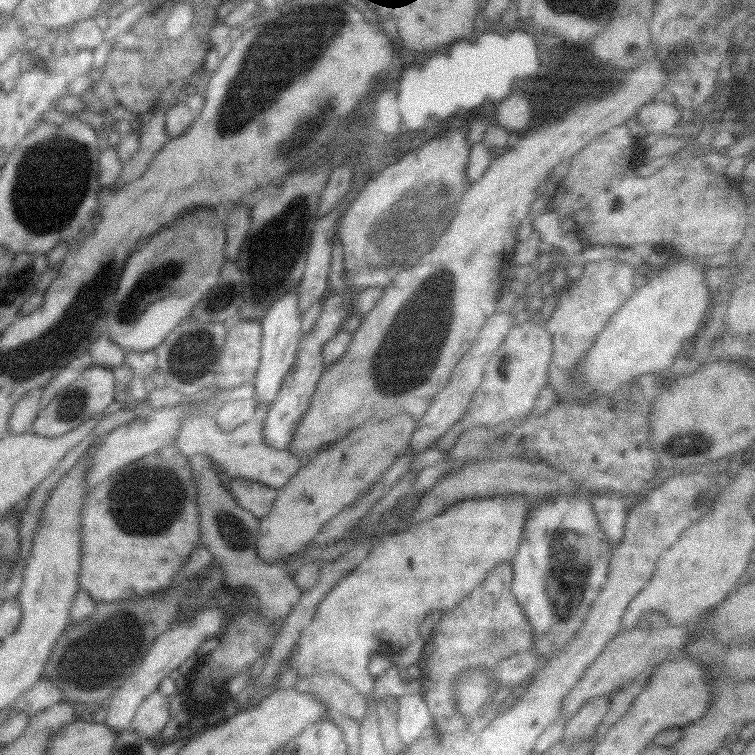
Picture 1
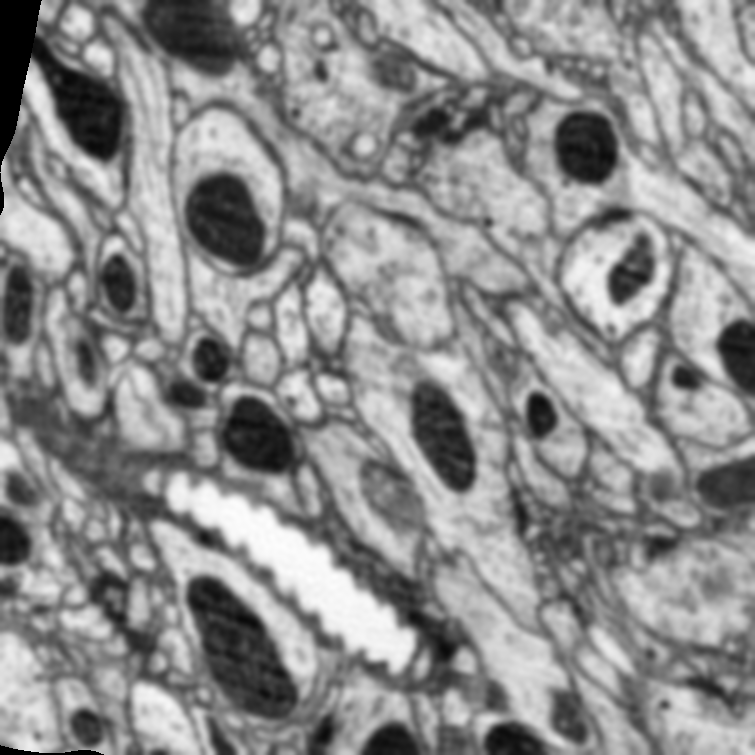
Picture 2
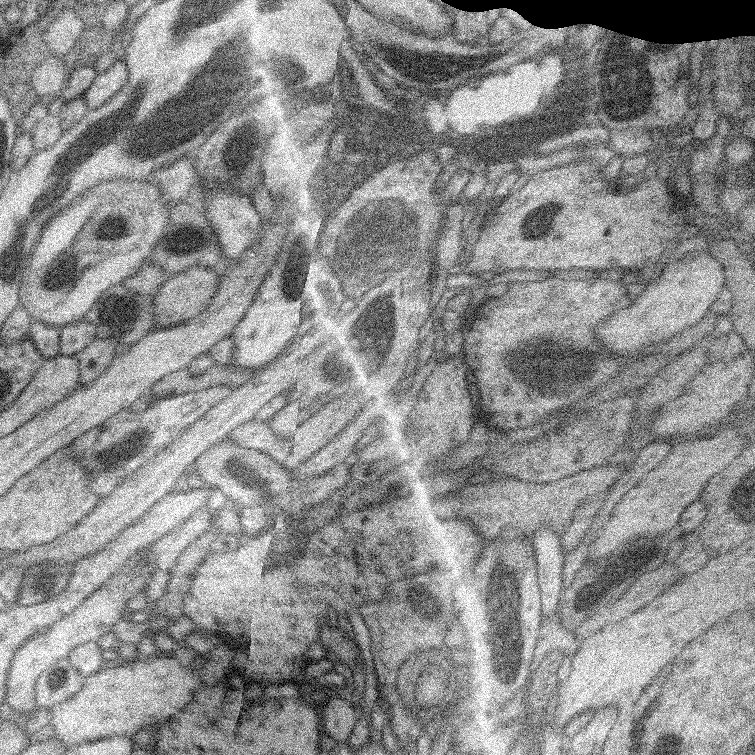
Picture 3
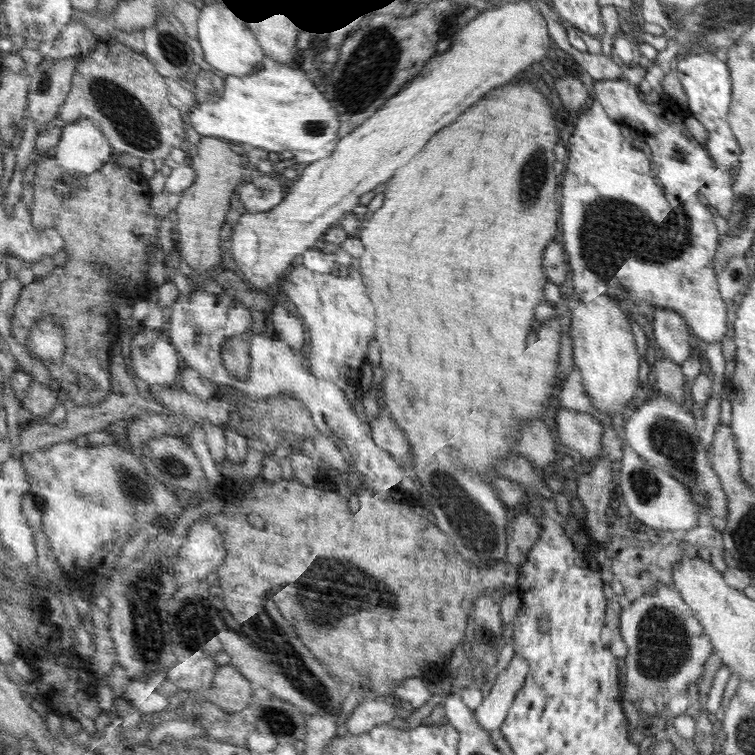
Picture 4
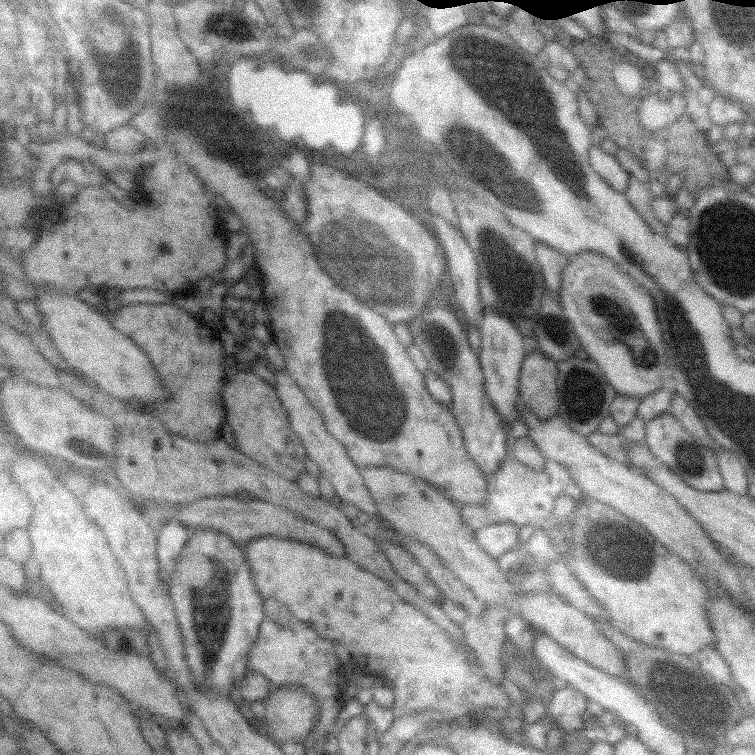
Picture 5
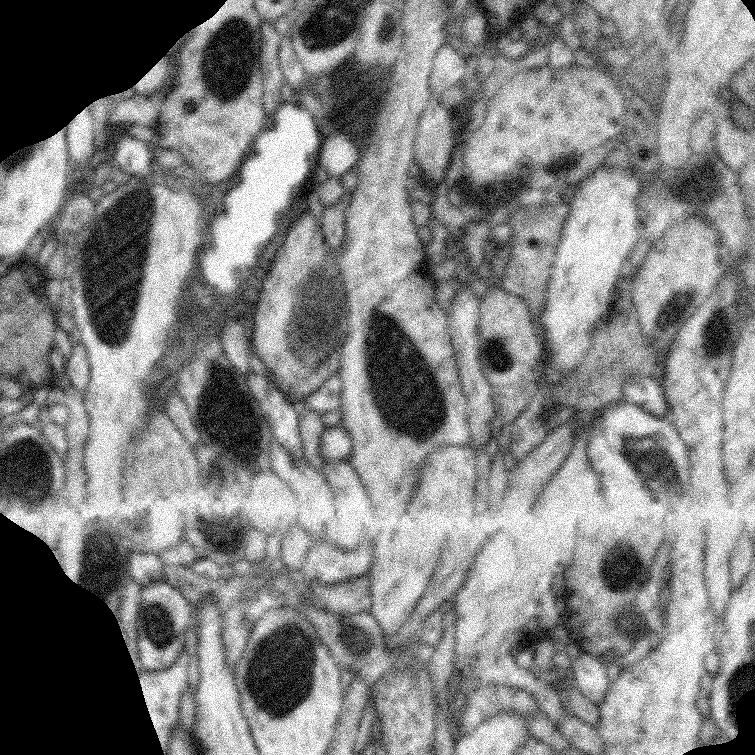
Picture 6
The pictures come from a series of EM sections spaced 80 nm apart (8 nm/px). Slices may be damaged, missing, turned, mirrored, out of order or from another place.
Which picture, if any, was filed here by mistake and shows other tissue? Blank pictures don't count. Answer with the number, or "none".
4

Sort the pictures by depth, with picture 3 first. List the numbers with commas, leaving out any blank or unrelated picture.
3, 5, 1, 6, 2

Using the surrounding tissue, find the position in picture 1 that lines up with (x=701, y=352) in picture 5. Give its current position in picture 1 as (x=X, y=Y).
(x=73, y=304)

